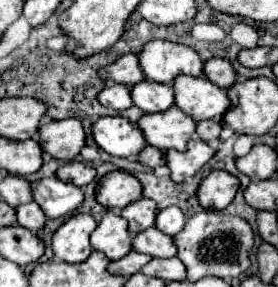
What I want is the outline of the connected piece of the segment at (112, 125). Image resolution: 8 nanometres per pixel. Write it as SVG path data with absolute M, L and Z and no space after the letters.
M121 115L101 117L93 123L91 131L97 145L105 153L115 157L135 157L141 147L145 147L145 137L141 135L141 129Z

